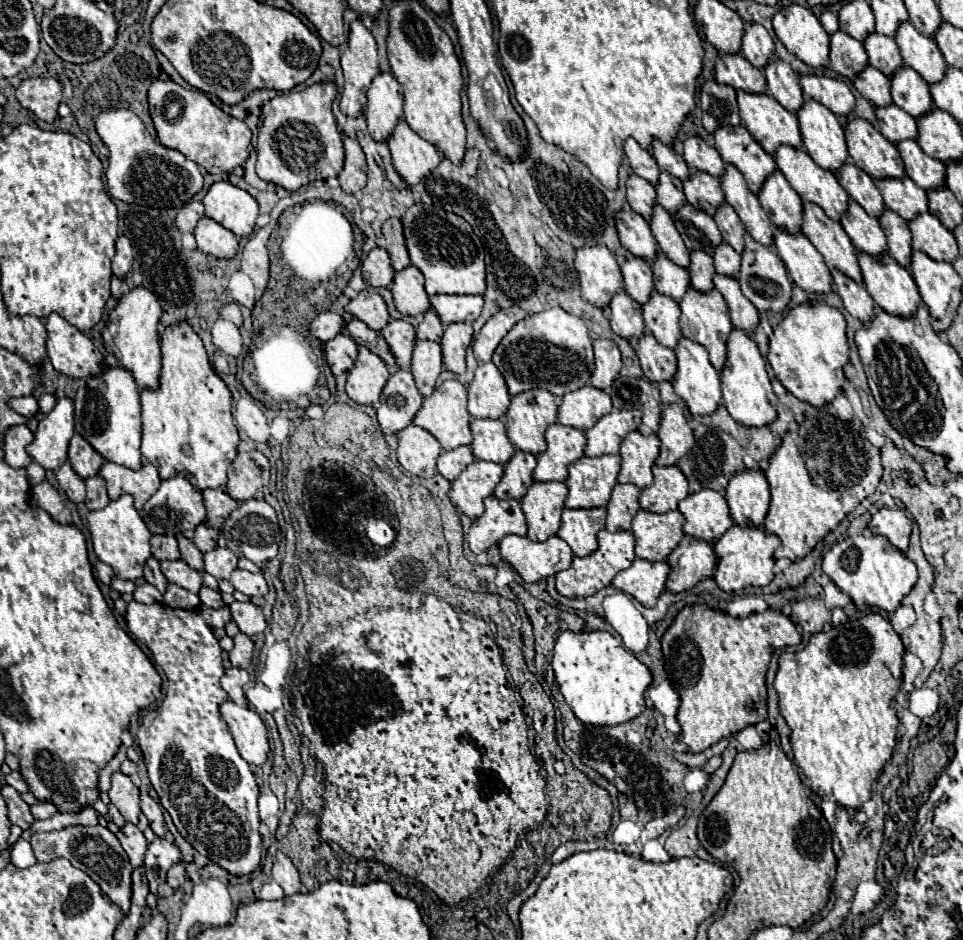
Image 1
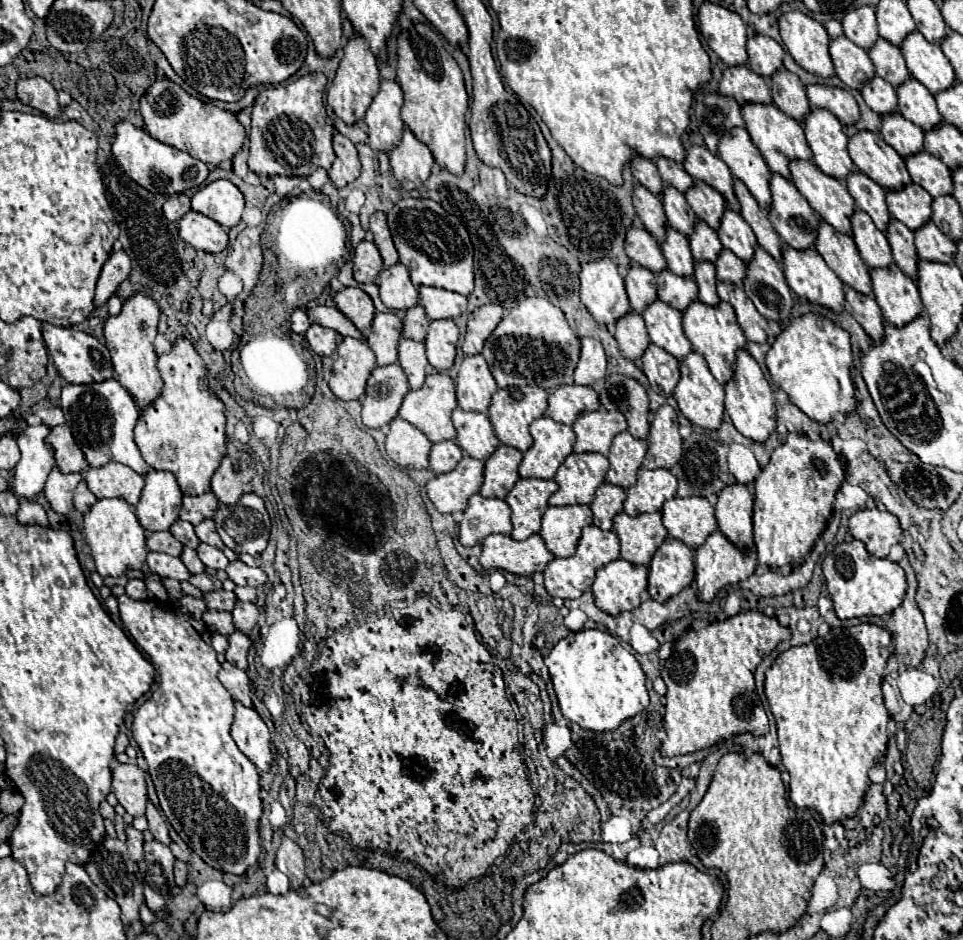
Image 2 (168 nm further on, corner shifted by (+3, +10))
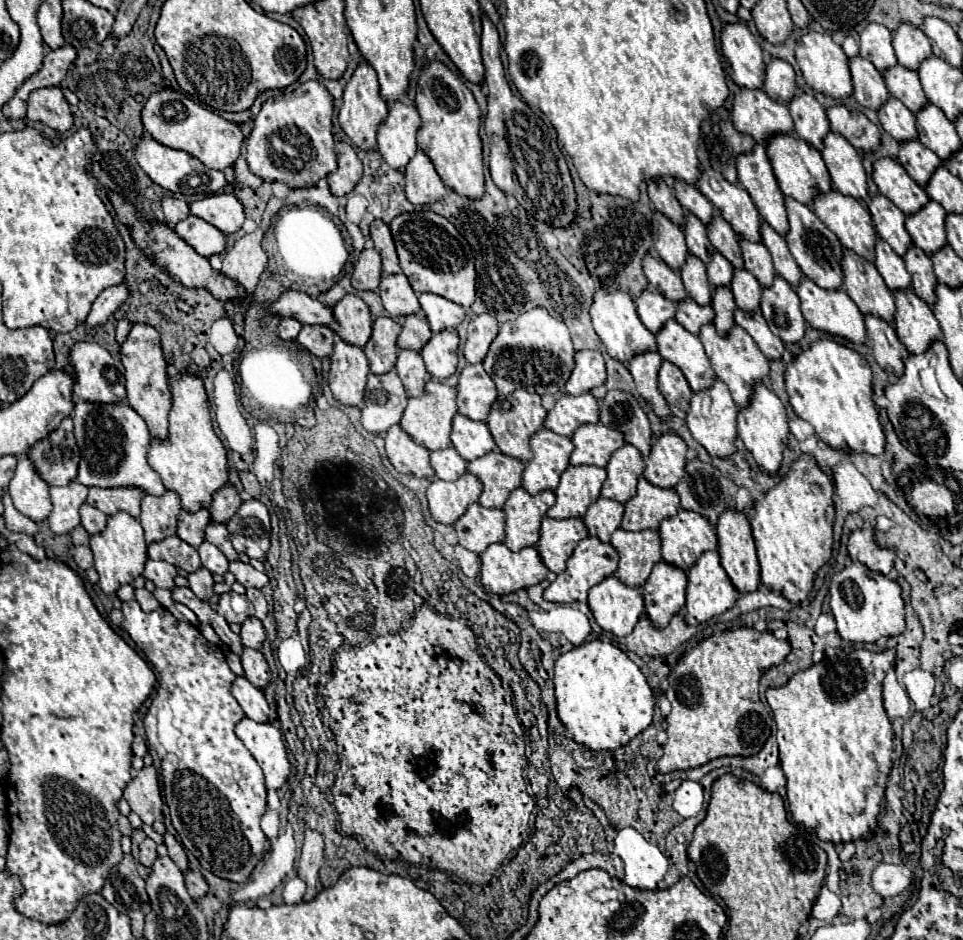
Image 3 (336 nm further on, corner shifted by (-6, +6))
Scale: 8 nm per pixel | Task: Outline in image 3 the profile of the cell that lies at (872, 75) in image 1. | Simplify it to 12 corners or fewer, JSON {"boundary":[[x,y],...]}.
{"boundary":[[893,96],[879,108],[897,142],[917,138],[915,114]]}

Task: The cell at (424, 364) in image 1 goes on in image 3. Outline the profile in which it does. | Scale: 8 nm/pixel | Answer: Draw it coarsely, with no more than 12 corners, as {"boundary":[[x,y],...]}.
{"boundary":[[401,350],[395,370],[409,396],[425,392],[429,378],[417,350]]}

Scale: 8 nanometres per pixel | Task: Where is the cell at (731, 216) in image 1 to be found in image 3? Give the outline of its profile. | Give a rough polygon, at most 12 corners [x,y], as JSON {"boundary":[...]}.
{"boundary":[[739,238],[745,270],[771,286],[775,268],[763,242]]}

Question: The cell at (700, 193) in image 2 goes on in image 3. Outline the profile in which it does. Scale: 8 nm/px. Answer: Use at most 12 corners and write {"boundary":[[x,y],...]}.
{"boundary":[[713,214],[711,244],[735,266],[743,266],[735,230]]}

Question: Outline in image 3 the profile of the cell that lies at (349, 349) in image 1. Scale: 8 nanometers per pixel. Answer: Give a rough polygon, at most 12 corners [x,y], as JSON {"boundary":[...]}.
{"boundary":[[303,326],[297,342],[311,354],[333,354],[335,332],[327,326]]}

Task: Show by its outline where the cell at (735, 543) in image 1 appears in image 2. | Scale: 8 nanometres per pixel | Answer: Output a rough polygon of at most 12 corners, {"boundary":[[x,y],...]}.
{"boundary":[[714,532],[696,548],[696,598],[754,574],[756,550]]}

